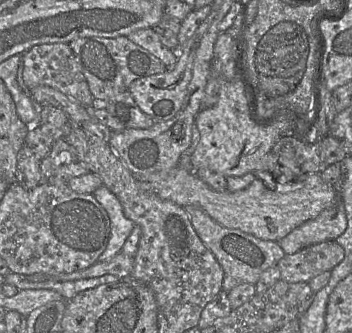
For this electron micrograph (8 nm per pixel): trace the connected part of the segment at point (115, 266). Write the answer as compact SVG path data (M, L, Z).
M122 252L118 253L109 261L96 262L88 268L78 270L68 274L32 274L28 275L30 281L74 281L80 279L96 278L103 275L114 275L119 279L131 277L134 267L134 257L130 257Z

